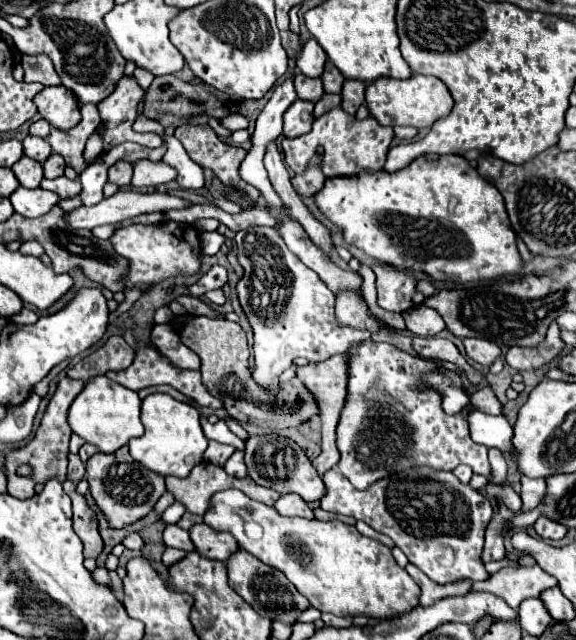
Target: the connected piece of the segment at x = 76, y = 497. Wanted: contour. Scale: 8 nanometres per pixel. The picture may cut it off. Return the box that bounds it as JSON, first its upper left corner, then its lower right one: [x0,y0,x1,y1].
[63,480,103,558]

